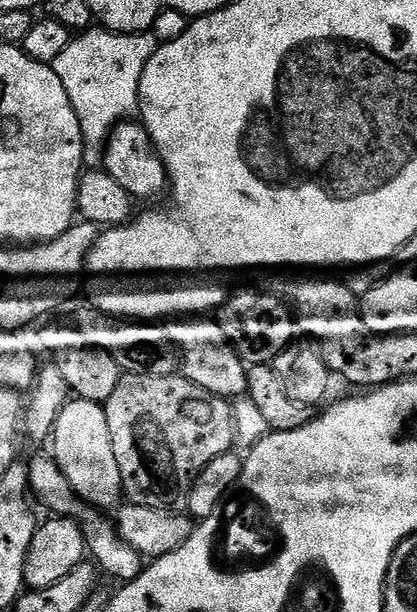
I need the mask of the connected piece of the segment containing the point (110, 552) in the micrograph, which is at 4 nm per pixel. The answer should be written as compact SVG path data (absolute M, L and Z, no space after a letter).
M51 454L36 455L28 463L28 486L31 494L36 495L49 507L51 514L56 517L67 517L76 520L84 529L84 540L88 543L88 555L94 560L97 568L104 571L112 579L120 579L121 584L126 584L131 579L136 579L144 570L146 563L141 555L120 536L115 522L103 519L101 512L91 503L85 503L75 491L72 490L70 481L62 473L55 458Z

